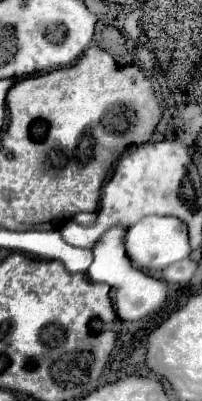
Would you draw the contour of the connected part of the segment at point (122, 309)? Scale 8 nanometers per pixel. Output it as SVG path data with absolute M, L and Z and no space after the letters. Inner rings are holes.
M112 226L98 238L98 242L92 248L94 262L88 268L88 276L90 276L90 280L104 282L116 290L114 304L116 304L116 312L122 320L142 320L144 316L160 310L160 306L164 304L164 300L168 296L168 286L162 280L156 280L156 278L148 276L146 272L132 266L132 262L128 260L126 252L124 252L124 234L126 234L124 226Z

